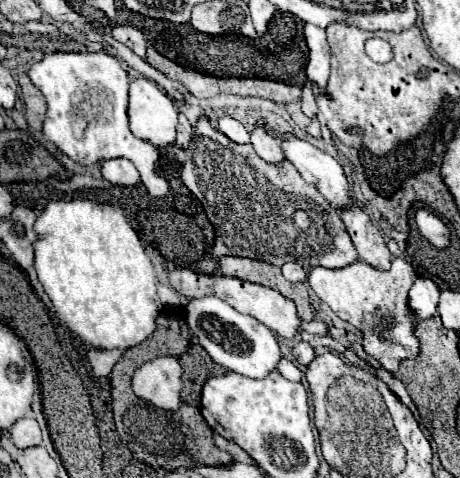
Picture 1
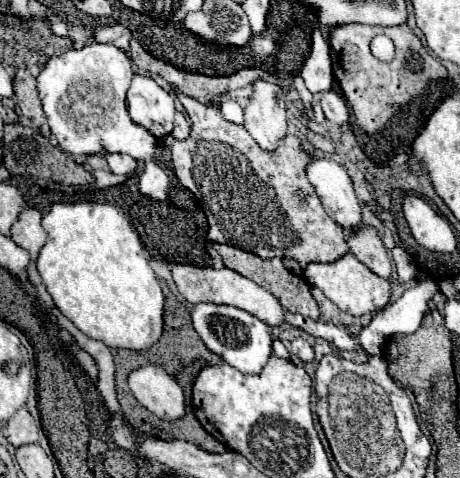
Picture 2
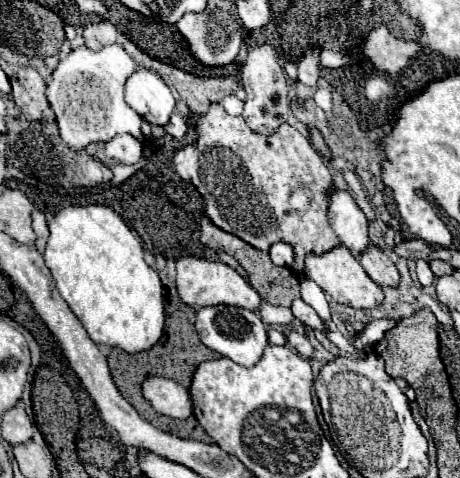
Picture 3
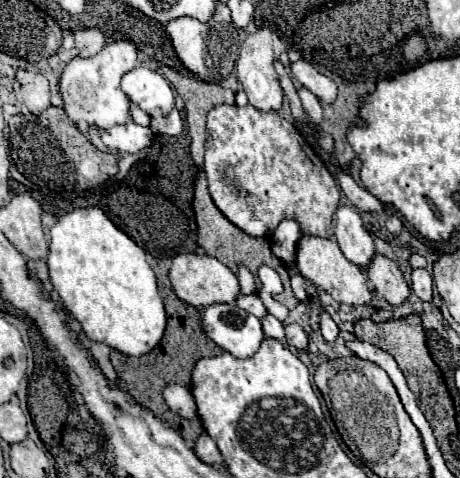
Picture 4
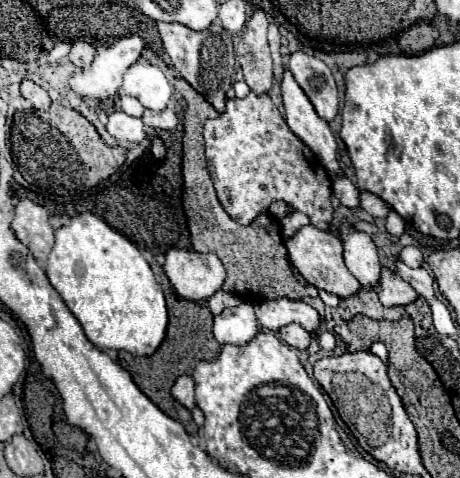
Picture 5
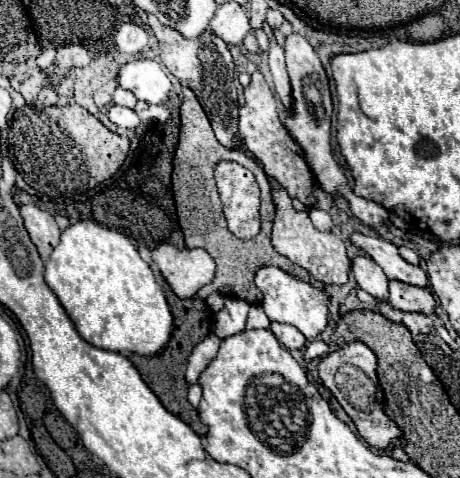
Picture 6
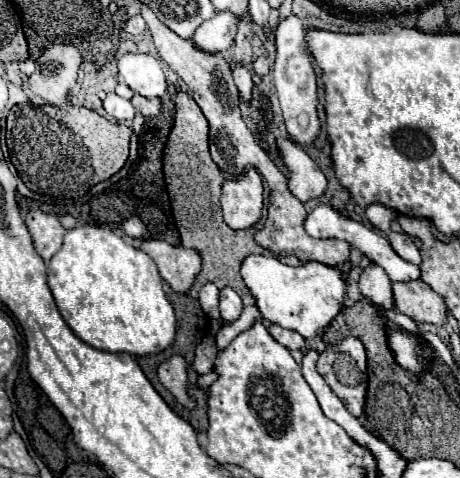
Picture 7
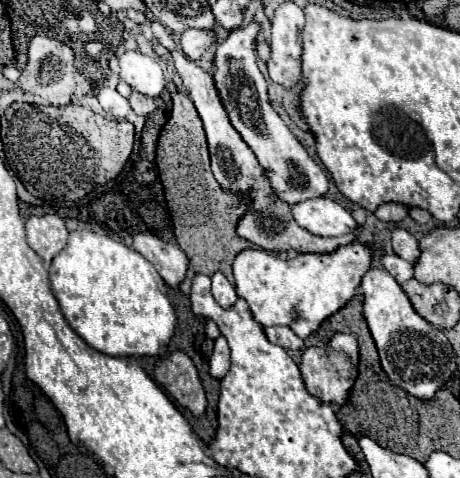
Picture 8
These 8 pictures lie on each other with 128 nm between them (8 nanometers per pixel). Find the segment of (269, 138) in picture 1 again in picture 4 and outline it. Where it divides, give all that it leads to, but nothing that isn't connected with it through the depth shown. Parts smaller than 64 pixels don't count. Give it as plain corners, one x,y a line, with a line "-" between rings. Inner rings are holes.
268,28
256,30
256,34
248,36
248,40
242,42
240,46
240,56
236,62
236,72
238,80
242,84
242,90
248,94
248,104
262,112
278,112
284,102
284,92
278,80
278,74
274,70
274,50
272,50
272,32

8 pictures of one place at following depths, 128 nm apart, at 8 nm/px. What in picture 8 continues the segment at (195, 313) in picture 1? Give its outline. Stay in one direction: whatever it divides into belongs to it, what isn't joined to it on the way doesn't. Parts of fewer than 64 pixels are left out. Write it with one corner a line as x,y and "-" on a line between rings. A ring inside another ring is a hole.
216,272
212,276
212,294
216,298
216,302
222,306
222,308
230,308
236,300
238,300
238,294
236,290
232,288
232,284
226,280
224,274

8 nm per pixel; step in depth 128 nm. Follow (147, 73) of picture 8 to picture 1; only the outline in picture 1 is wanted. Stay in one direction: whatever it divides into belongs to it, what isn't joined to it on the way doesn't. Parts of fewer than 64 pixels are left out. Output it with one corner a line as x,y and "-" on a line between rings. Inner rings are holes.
138,78
130,84
130,98
128,98
128,118
130,130
136,138
150,142
156,148
174,146
176,140
176,126
178,126
178,108
174,102
158,88
156,82
148,78

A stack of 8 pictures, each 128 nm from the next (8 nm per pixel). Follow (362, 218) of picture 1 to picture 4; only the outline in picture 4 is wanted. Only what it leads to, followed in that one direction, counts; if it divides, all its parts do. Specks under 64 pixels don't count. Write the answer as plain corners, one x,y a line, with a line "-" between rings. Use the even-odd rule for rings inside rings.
376,254
366,266
366,274
374,284
374,290
382,294
392,306
400,306
410,296
410,288
400,268
390,258

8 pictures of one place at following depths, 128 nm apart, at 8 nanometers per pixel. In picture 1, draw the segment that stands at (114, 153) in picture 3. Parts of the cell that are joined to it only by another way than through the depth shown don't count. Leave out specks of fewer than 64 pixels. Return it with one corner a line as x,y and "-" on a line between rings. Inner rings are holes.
116,158
102,162
102,176
114,186
136,186
140,182
140,174
130,160

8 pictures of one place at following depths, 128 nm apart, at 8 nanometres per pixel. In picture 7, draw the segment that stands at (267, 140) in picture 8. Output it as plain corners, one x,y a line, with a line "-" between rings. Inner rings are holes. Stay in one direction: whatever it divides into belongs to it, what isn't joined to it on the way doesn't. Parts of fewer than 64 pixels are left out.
234,66
232,72
234,72
234,82
240,90
240,96
244,100
250,100
252,98
252,76
250,76
250,72
242,66
-
282,138
276,144
282,164
286,166
290,178
288,188
300,200
308,202
312,198
320,198
322,190
326,190
326,178
322,170
312,162
312,158
304,152
304,148
296,146
292,140

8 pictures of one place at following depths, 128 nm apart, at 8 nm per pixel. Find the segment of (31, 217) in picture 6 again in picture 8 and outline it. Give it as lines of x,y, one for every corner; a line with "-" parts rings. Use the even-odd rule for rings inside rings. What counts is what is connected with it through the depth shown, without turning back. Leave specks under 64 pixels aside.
54,214
30,216
26,220
26,234
30,248
46,262
46,266
66,246
68,240
68,230
64,226
64,220

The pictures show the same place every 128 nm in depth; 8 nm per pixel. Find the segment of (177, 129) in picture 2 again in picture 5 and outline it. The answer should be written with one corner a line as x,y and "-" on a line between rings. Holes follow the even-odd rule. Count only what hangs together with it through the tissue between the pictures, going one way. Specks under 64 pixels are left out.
144,110
144,118
142,122
150,128
162,128
162,130
174,130
178,126
178,118
172,110
164,110
164,112
152,112
152,110

